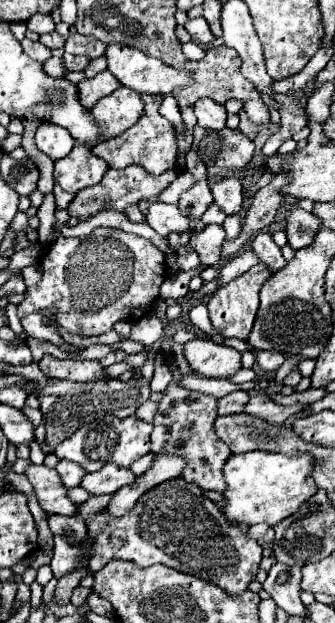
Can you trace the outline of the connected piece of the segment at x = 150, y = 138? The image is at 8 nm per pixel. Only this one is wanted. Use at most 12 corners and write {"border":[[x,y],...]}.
{"border":[[142,96],[142,120],[96,144],[110,168],[138,164],[150,174],[176,166],[174,126],[160,96]]}

